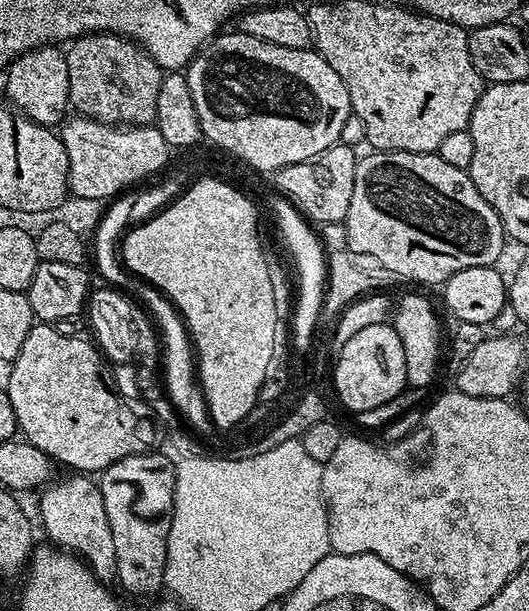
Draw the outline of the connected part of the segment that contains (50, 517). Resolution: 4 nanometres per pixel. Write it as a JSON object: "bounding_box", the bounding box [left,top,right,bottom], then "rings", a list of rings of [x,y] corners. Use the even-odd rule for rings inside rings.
{"bounding_box":[40,472,117,579],"rings":[[[80,472],[69,477],[73,478],[65,478],[62,482],[54,481],[40,491],[41,522],[49,537],[46,539],[58,548],[80,556],[98,578],[112,579],[117,573],[115,539],[111,537],[111,524],[107,520],[107,508],[103,508],[100,485],[92,477]]]}

